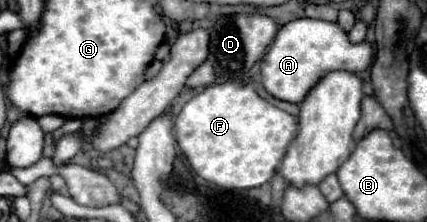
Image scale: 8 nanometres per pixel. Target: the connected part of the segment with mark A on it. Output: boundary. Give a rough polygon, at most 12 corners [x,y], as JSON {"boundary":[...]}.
{"boundary":[[338,23],[280,27],[260,63],[272,97],[300,103],[324,69],[372,63]]}

